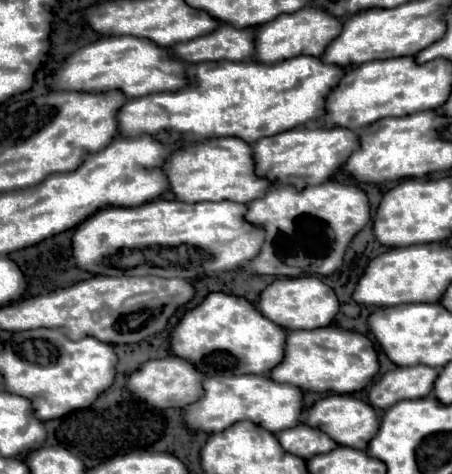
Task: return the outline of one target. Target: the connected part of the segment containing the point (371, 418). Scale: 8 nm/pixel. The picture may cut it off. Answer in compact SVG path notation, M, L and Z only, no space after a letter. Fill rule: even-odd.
M332 394L328 398L318 400L306 414L304 422L312 428L318 428L322 432L326 432L330 438L334 438L338 444L342 446L350 446L356 450L366 450L368 442L374 438L374 434L378 432L378 416L374 412L374 408L370 404L366 404L360 398L352 398L352 396L342 396L342 394Z

